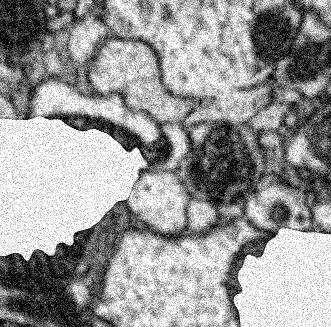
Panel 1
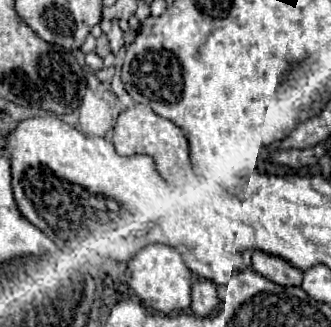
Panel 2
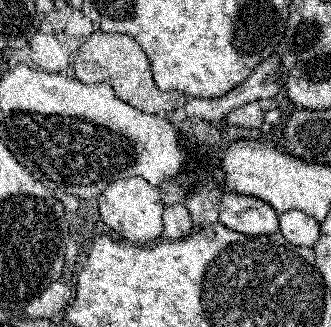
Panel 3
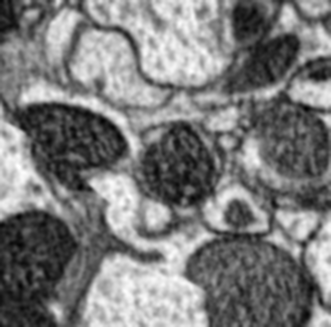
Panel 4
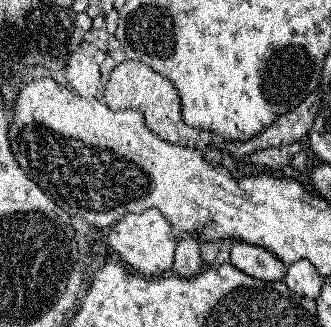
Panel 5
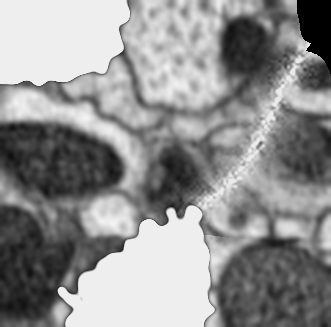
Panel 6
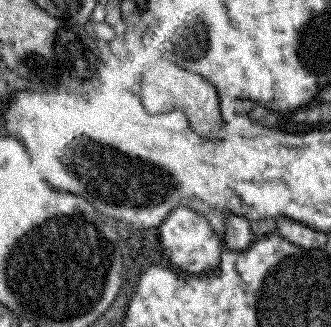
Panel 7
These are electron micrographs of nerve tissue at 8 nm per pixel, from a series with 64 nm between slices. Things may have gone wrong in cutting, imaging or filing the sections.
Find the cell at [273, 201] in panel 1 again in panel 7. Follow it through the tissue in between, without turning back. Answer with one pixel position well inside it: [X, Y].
[298, 234]

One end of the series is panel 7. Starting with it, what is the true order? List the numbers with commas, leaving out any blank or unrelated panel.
7, 2, 5, 3, 6, 1, 4

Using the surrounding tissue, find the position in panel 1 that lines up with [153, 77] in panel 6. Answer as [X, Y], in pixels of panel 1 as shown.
[182, 70]

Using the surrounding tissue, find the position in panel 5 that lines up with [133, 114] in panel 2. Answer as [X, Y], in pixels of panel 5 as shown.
[126, 72]

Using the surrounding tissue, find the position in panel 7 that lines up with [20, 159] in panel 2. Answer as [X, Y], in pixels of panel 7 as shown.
[38, 138]

